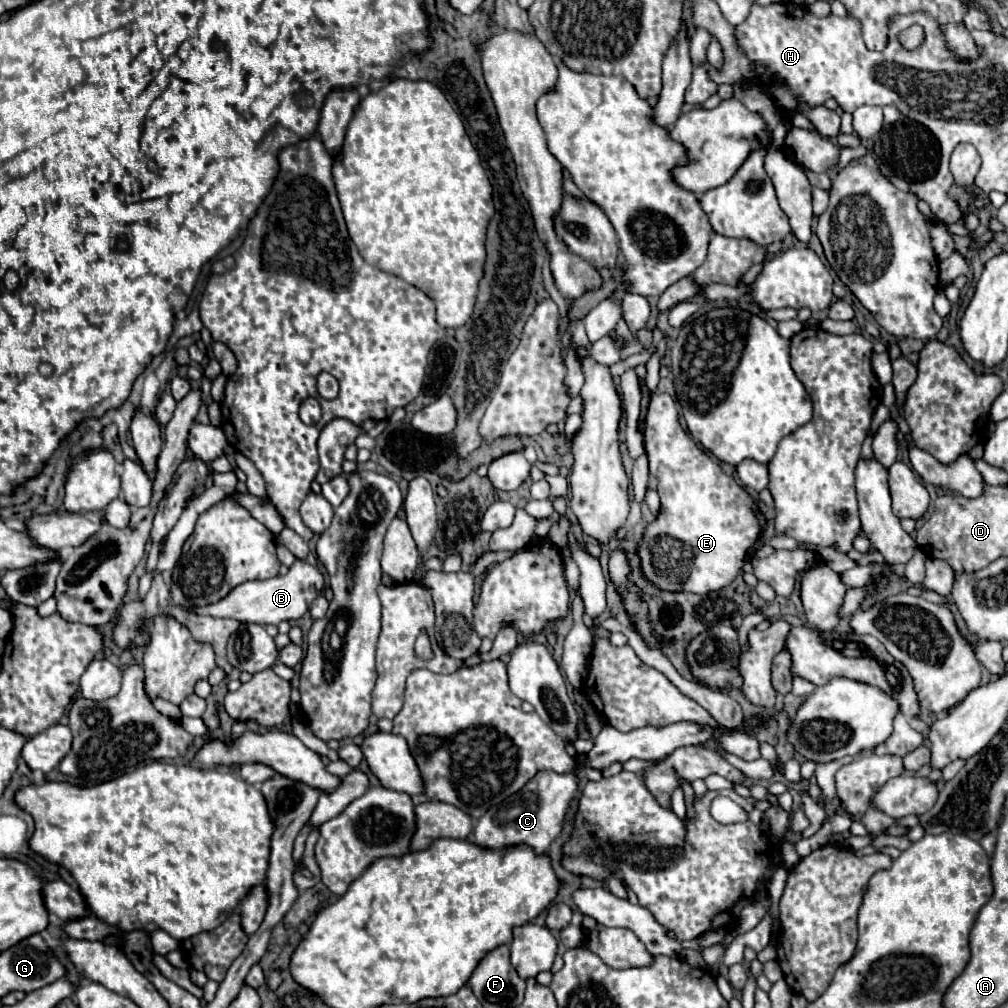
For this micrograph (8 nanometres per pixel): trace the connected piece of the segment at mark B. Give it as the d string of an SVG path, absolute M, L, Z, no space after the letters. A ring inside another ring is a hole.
M297 560L285 576L243 582L237 588L233 588L225 598L221 598L217 604L207 604L205 608L187 608L187 610L195 614L213 616L213 618L233 618L243 624L261 624L261 626L275 624L277 626L283 620L301 618L309 610L311 602L321 594L323 586L325 586L323 574L315 566L303 560Z

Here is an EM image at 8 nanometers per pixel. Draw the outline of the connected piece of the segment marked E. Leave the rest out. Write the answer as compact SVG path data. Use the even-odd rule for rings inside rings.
M667 392L651 394L645 416L645 450L649 456L649 470L659 480L657 492L661 498L659 516L647 526L643 544L639 546L641 568L645 578L655 582L661 590L685 590L693 594L709 594L729 586L741 572L747 552L755 546L761 526L757 520L757 502L741 488L721 466L711 460L679 424L679 414L673 398Z

